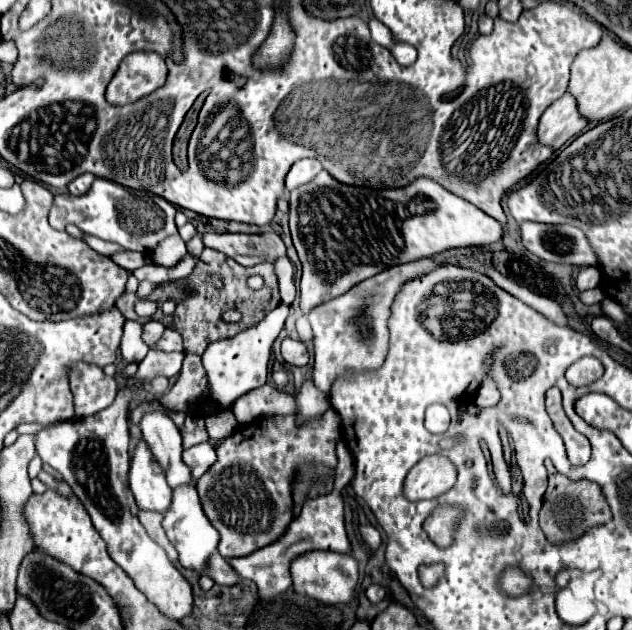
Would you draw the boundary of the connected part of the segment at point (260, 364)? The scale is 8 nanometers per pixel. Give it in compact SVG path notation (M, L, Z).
M279 304L273 312L269 312L257 326L229 338L229 340L219 340L207 346L203 352L203 368L209 378L211 386L211 398L205 400L203 410L211 408L231 408L235 400L243 394L247 394L253 388L259 388L267 380L267 366L269 366L269 356L271 356L271 346L275 338L279 336L285 320L289 316L289 306Z

